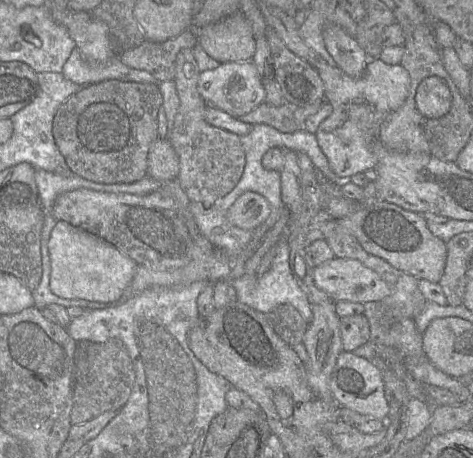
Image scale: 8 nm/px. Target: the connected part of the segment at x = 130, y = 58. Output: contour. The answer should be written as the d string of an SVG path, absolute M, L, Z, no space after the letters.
M188 28L175 38L164 42L145 40L141 45L119 54L127 67L144 70L159 82L174 80L176 58L183 49L193 49L198 42L197 32Z

